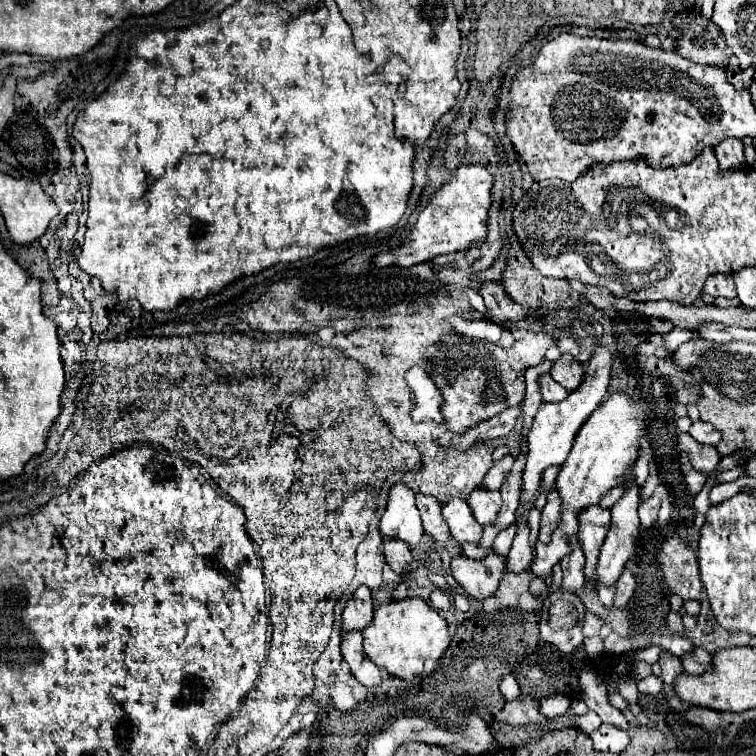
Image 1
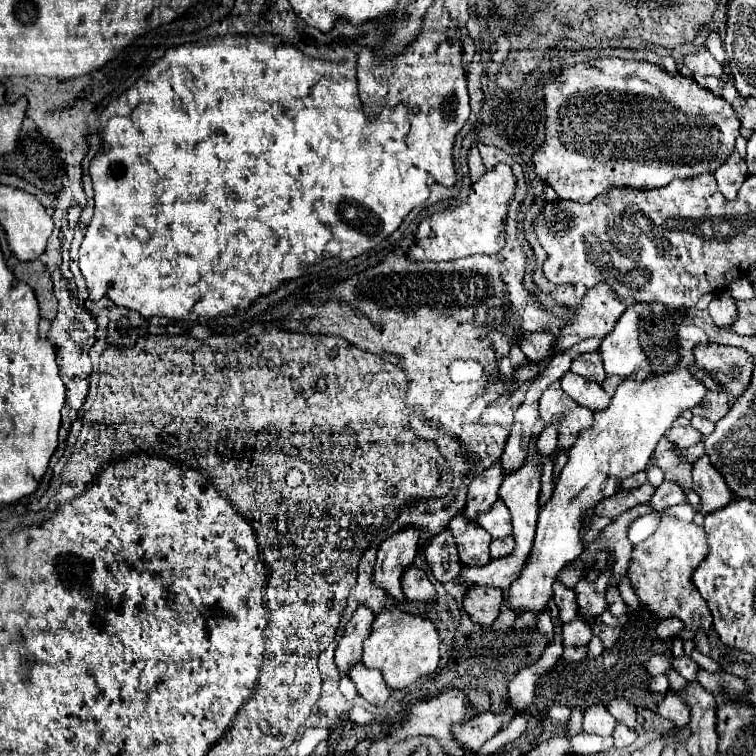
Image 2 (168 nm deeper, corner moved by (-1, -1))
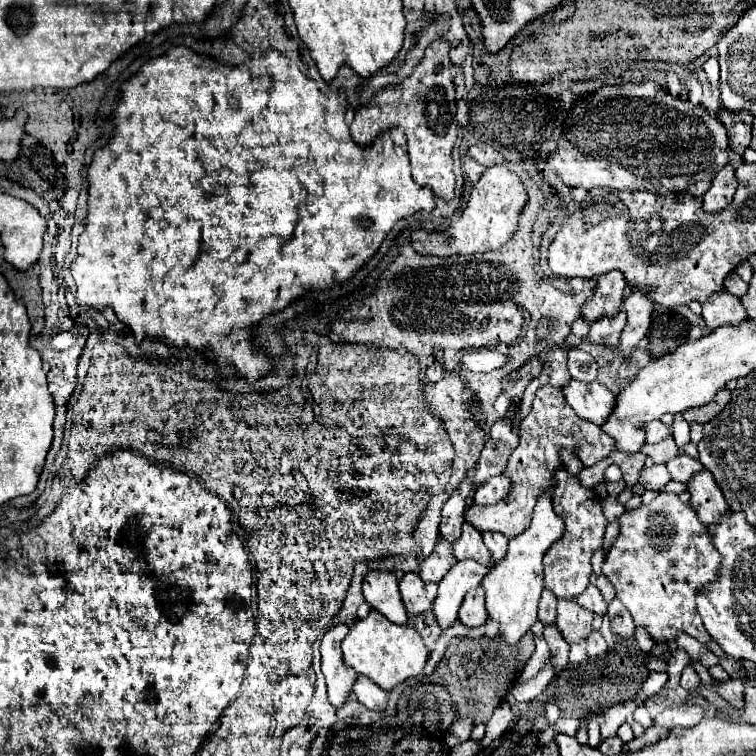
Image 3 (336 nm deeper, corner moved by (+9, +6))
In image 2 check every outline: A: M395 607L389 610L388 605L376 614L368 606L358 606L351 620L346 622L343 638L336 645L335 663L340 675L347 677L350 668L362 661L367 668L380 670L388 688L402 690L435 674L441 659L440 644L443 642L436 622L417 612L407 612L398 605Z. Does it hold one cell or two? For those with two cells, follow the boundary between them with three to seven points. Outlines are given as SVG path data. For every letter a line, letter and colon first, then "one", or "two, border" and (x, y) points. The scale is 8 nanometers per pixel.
A: two, border (375, 613), (370, 632), (362, 641), (362, 660)

